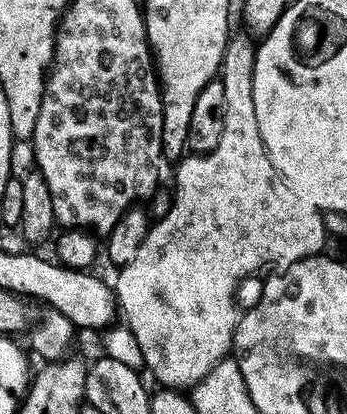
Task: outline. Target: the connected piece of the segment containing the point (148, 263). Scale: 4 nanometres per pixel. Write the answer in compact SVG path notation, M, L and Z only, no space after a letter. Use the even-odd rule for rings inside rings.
M232 36L227 43L227 49L223 52L223 63L221 66L221 80L225 87L225 107L223 108L223 130L221 131L221 141L217 147L213 147L211 153L197 153L187 155L178 162L175 169L175 194L171 197L171 206L167 209L167 214L159 222L152 224L144 242L137 249L137 255L130 259L129 263L118 270L119 278L113 281L113 290L117 302L118 312L123 315L125 325L131 330L132 335L137 339L141 347L141 355L144 356L146 372L151 372L159 380L160 386L177 389L180 391L190 390L199 384L205 375L218 361L224 360L232 352L233 342L235 340L236 318L233 316L226 317L223 312L231 305L231 296L235 293L235 288L239 285L242 277L247 277L250 273L258 271L262 265L267 265L270 261L283 261L290 263L300 261L306 257L313 257L324 252L323 244L329 241L327 228L323 226L323 213L314 209L309 202L301 199L287 186L286 181L279 176L279 173L273 167L269 155L263 146L261 135L257 131L257 115L253 111L253 67L255 66L256 42L250 36L245 37Z

